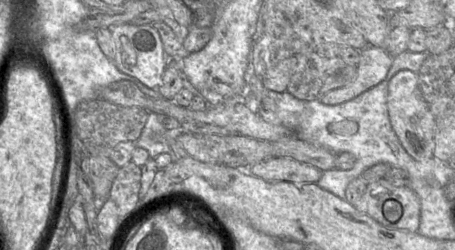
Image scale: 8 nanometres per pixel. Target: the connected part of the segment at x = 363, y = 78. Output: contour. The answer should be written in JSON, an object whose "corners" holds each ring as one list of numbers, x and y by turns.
{"corners":[[367,45,360,51,355,79,347,86,328,92,320,101,339,105,375,87,386,78,392,58,384,48]]}

